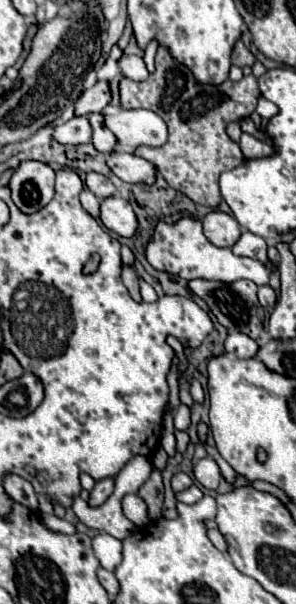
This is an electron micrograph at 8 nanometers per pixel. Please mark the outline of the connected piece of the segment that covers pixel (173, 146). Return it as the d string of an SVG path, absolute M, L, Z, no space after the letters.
M162 44L158 46L154 64L156 70L144 82L128 78L120 80L120 106L156 112L168 124L168 142L158 148L138 146L134 154L150 160L172 188L186 194L196 204L216 208L222 200L218 176L224 170L232 170L244 162L242 150L228 138L226 126L248 118L256 110L260 96L258 80L254 76L244 76L240 82L226 80L218 86L208 84L208 88L200 88L200 82L194 80L192 72L182 66Z

